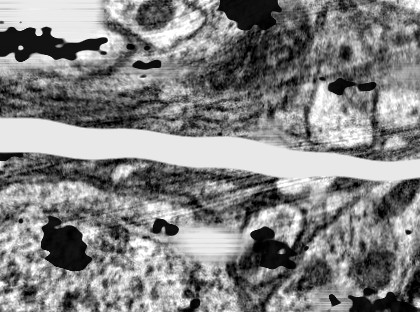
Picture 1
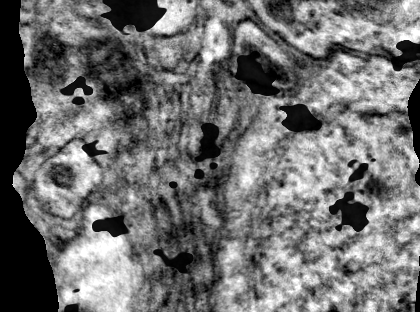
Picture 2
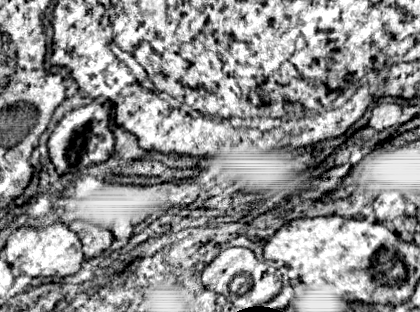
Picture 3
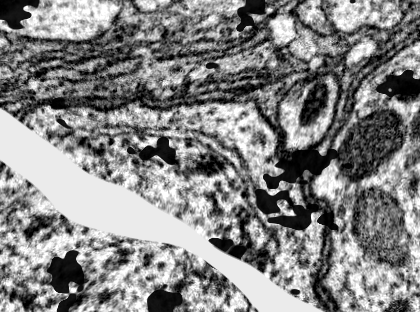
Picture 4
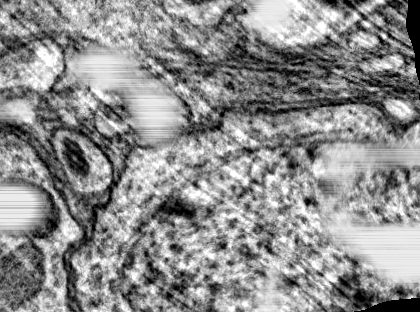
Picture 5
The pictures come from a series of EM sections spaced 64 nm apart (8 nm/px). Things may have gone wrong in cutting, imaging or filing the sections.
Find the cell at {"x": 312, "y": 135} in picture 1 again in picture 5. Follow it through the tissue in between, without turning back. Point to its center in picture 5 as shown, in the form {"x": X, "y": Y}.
{"x": 37, "y": 64}

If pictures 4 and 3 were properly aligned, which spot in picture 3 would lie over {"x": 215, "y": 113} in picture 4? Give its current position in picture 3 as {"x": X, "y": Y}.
{"x": 175, "y": 146}

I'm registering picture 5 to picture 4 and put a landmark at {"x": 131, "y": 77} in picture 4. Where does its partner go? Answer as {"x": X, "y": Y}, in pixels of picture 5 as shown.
{"x": 238, "y": 95}

